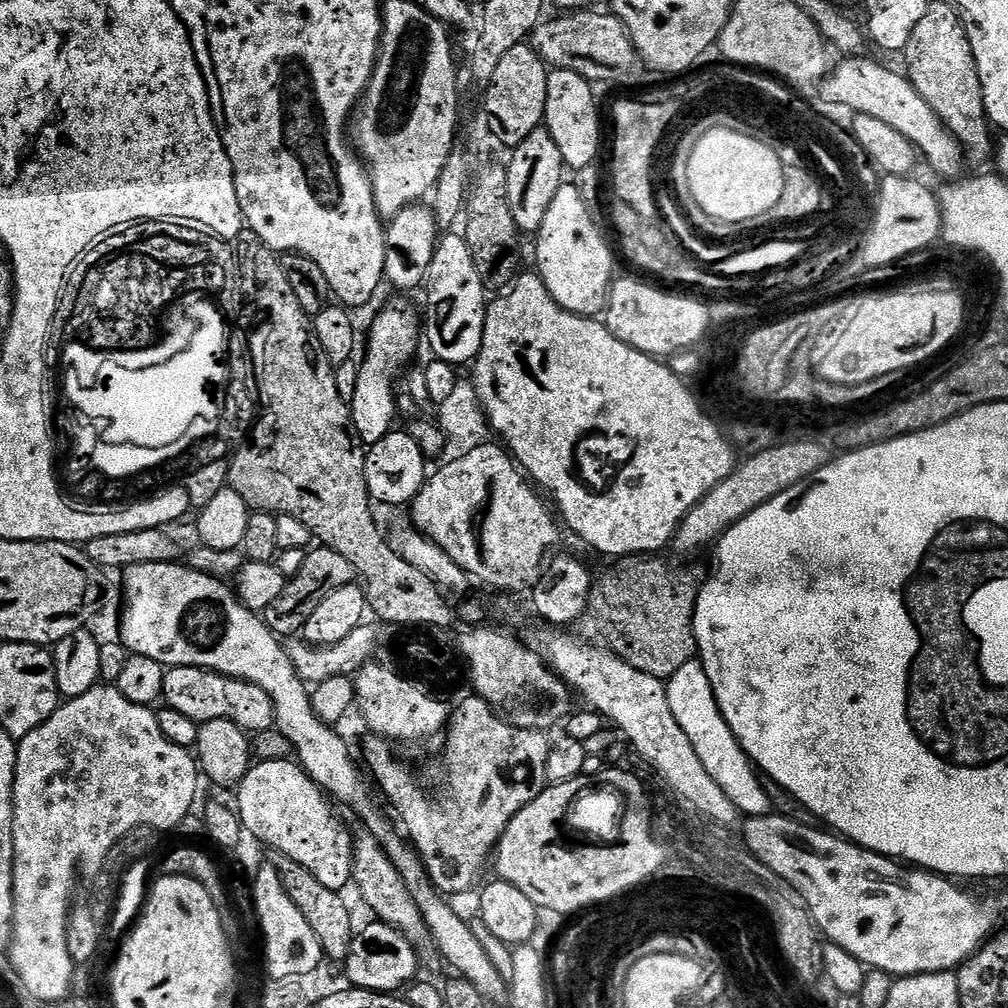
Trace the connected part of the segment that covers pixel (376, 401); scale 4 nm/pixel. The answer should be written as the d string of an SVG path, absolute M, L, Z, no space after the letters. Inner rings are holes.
M388 308L385 312L377 314L376 321L373 322L372 329L368 332L368 353L365 354L364 360L359 361L358 386L354 389L354 398L350 401L352 421L365 446L378 443L383 436L393 431L395 424L392 423L396 420L396 412L398 416L398 404L396 408L396 392L392 387L396 384L396 375L400 371L403 373L412 359L417 359L418 349L422 344L422 320L421 317L419 320L415 316L417 315L415 311L412 312L407 312L404 308Z

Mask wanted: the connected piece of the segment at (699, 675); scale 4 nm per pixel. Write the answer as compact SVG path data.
M698 658L691 660L668 678L665 688L671 713L697 751L710 778L714 778L718 786L722 787L722 792L734 803L736 810L743 815L746 813L750 818L771 815L774 809L769 796L765 794L763 781L721 714L704 664Z

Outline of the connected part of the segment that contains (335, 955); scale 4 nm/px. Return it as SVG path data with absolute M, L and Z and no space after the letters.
M272 852L270 863L276 867L278 878L282 878L282 886L286 894L290 894L294 906L302 910L302 918L306 918L314 934L318 934L318 942L322 946L325 957L337 962L347 961L354 927L352 928L352 912L348 909L347 902L343 900L345 897L339 892L330 890L330 886L322 886L322 882L318 882L318 878L314 878L314 874L306 870L306 866L294 862L294 858L288 858L286 854Z

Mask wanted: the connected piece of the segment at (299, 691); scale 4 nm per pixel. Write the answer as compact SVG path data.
M183 563L130 566L123 569L122 576L124 576L124 617L120 620L120 636L124 639L125 646L129 648L127 651L138 656L154 658L154 662L168 668L177 668L178 666L207 668L210 672L217 672L223 676L238 678L262 686L262 690L266 690L266 694L270 694L270 698L274 702L276 731L286 734L295 759L312 777L313 782L323 788L325 793L328 793L335 801L341 800L342 803L353 808L360 815L361 822L364 823L361 825L368 832L374 834L374 838L378 838L378 842L386 850L390 862L394 862L398 874L402 874L402 880L406 882L414 902L422 910L422 916L432 931L439 953L442 956L444 954L449 962L457 968L455 971L473 983L477 987L478 993L484 996L488 1002L502 998L504 1000L509 995L509 985L506 983L505 973L499 972L494 966L494 962L490 962L490 954L486 954L482 942L478 942L478 938L474 938L471 923L467 919L464 921L447 904L449 901L436 891L420 853L416 851L415 847L410 846L409 841L401 835L398 828L398 833L396 833L395 826L380 813L379 806L368 797L368 788L364 785L364 780L360 777L355 762L352 761L352 752L348 749L347 742L336 733L335 727L322 723L318 714L314 714L309 685L305 684L304 679L294 670L285 645L281 643L276 633L269 630L263 619L241 602L239 596L225 581L215 580L212 576L196 572Z

